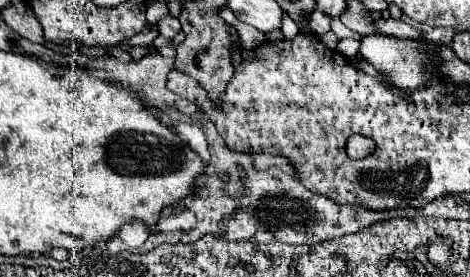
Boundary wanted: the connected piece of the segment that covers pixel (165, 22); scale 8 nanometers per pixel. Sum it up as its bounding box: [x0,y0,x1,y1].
[157,17,181,41]

